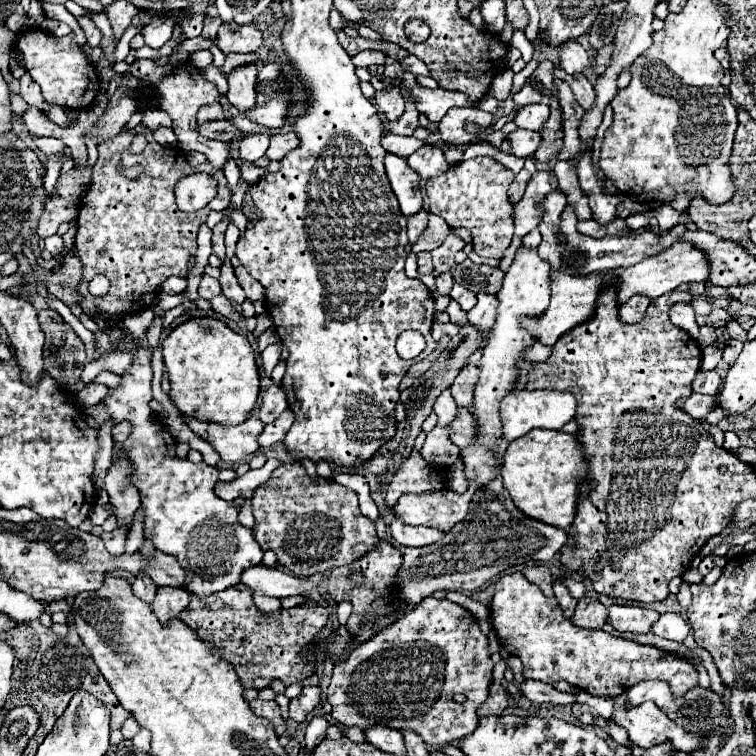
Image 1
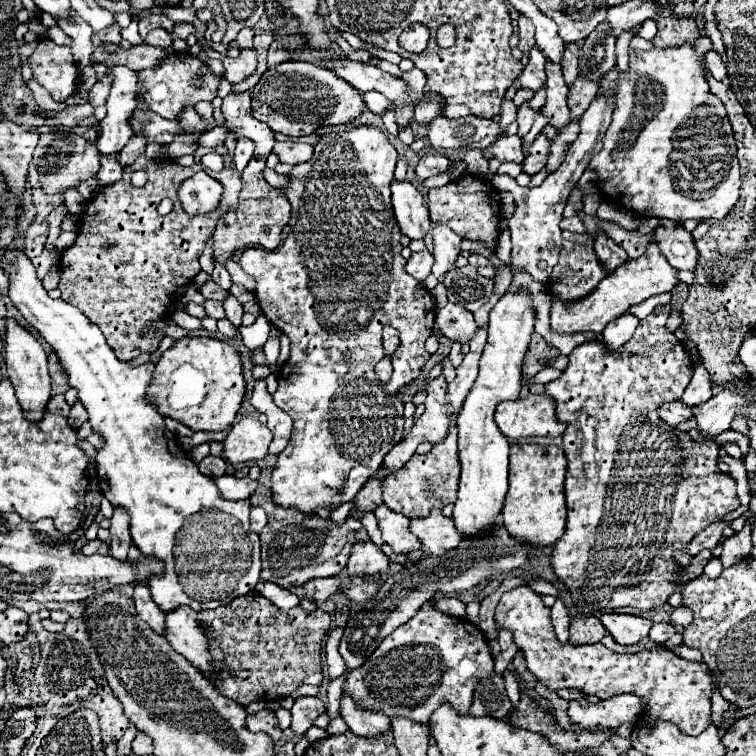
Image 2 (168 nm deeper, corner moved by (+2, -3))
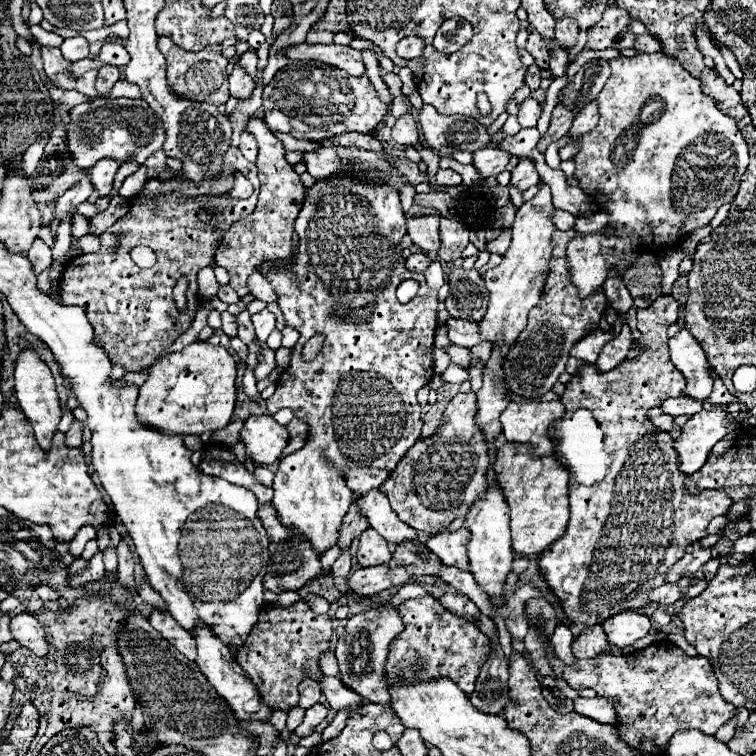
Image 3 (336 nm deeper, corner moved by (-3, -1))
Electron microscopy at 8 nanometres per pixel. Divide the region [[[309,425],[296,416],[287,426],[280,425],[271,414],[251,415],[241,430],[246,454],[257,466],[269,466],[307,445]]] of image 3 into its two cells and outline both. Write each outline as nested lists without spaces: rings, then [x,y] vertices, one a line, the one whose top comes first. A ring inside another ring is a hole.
[[[271,414],[251,415],[241,430],[246,454],[257,466],[269,466],[282,460],[289,439],[287,426],[277,423]]]
[[[296,416],[287,425],[288,434],[290,434],[290,439],[288,444],[284,448],[284,455],[288,456],[295,451],[307,445],[307,440],[309,436],[309,425],[302,419],[297,419]]]

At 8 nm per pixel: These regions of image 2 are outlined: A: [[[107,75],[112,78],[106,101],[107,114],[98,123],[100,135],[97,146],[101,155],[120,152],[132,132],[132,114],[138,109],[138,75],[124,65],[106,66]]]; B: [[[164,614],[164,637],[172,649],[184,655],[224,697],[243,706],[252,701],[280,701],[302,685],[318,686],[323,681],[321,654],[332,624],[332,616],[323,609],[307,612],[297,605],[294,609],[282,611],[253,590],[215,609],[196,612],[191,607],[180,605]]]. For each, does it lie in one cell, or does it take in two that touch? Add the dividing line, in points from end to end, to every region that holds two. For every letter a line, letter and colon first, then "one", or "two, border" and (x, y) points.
A: one
B: two, border (198, 612), (197, 621), (206, 636), (207, 649), (212, 666), (212, 669), (206, 676)

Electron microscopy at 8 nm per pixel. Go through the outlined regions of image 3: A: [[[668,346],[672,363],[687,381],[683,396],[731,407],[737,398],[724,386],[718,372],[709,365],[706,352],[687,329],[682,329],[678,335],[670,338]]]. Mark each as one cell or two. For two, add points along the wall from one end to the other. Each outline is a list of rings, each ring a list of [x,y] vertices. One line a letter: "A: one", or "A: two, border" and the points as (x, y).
A: two, border (708, 363), (706, 366), (712, 380), (712, 389), (707, 399)

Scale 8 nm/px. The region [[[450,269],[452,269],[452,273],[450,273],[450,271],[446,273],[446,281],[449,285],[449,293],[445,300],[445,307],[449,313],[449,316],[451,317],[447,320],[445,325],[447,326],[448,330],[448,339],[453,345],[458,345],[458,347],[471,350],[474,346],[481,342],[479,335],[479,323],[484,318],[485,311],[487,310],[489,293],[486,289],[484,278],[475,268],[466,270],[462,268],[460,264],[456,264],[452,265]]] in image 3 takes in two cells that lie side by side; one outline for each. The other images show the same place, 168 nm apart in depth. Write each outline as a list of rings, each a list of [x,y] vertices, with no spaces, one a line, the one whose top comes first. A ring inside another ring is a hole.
[[[460,264],[450,267],[446,273],[449,285],[445,307],[451,319],[462,319],[480,323],[488,307],[488,290],[484,278],[473,268],[466,270]]]
[[[451,319],[446,322],[448,339],[453,345],[471,350],[481,342],[479,324],[474,321]]]

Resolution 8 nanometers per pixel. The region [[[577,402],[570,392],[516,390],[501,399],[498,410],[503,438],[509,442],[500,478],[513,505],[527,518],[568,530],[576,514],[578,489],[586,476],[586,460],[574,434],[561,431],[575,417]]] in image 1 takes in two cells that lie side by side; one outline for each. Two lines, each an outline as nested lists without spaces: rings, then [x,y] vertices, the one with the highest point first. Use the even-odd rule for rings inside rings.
[[[524,389],[506,394],[501,399],[498,413],[503,426],[503,438],[511,442],[525,436],[531,430],[561,431],[564,424],[575,417],[576,411],[577,402],[570,392]]]
[[[536,429],[509,442],[500,467],[500,478],[513,505],[527,518],[568,530],[576,514],[578,489],[586,476],[586,460],[574,434]]]

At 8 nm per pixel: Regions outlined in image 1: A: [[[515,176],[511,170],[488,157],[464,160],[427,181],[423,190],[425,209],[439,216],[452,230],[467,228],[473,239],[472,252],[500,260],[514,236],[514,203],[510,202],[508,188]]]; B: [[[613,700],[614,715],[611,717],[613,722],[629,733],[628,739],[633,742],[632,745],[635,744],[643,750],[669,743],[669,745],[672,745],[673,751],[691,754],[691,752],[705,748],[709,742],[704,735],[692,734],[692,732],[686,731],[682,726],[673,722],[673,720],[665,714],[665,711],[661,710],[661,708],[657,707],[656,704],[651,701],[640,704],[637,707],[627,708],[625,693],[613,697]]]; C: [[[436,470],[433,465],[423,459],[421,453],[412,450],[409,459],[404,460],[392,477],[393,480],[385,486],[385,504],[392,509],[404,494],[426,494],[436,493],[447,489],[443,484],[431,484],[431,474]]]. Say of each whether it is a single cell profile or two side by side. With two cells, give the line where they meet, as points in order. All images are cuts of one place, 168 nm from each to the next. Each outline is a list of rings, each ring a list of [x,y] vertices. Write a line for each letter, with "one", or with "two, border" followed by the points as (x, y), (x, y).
A: one
B: one
C: one

